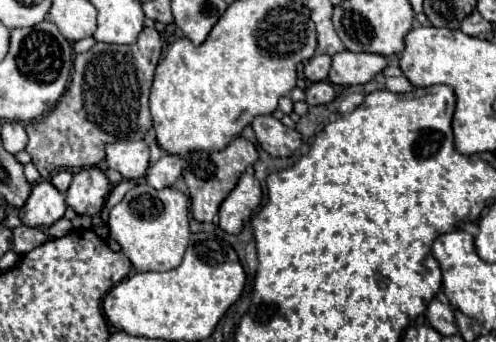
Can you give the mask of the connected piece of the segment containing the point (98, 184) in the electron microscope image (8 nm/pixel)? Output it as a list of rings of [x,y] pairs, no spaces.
[[[98,167],[80,169],[74,175],[70,189],[66,191],[66,203],[76,213],[94,217],[102,211],[110,191],[112,191],[112,183],[104,171],[100,171]]]

